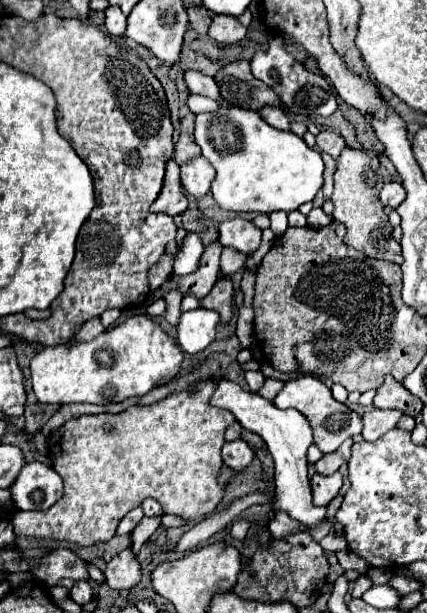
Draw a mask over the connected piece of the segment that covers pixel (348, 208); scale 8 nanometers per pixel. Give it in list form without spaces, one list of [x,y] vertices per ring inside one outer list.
[[[343,148],[337,170],[335,170],[335,190],[331,196],[331,202],[335,204],[333,218],[347,226],[345,242],[353,246],[355,250],[367,254],[369,258],[381,258],[393,264],[401,262],[401,250],[399,244],[393,240],[391,224],[387,220],[387,214],[383,212],[383,204],[379,202],[379,192],[383,186],[381,176],[381,164],[375,154],[369,154],[367,150],[355,150],[355,148]]]

